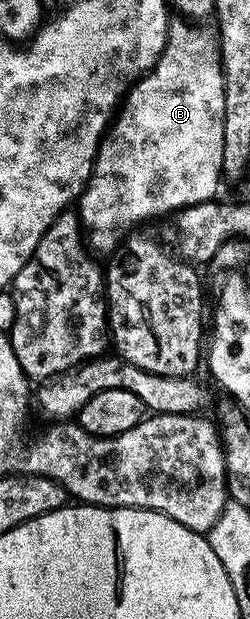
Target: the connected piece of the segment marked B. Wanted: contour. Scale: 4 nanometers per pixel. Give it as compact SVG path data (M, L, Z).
M175 20L170 23L167 35L167 47L161 52L155 67L148 74L144 74L134 86L128 89L108 131L103 135L103 143L95 157L95 163L91 169L91 178L86 188L77 199L77 213L79 221L86 231L85 242L96 255L110 255L119 243L126 239L127 235L136 229L138 222L147 222L150 218L159 218L162 214L170 215L178 212L185 206L196 206L202 202L212 201L219 190L221 183L221 148L223 147L223 117L225 116L225 84L223 83L223 69L219 63L219 44L211 34L199 24L192 24L187 20Z

